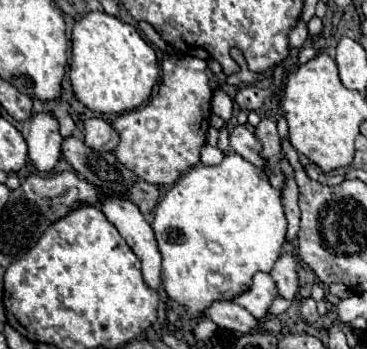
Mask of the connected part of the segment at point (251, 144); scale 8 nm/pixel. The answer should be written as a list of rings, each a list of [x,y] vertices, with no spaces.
[[[235,126],[233,132],[231,132],[231,148],[243,156],[247,162],[259,166],[259,168],[267,168],[267,160],[259,154],[261,146],[259,146],[259,140],[255,138],[253,132],[249,132],[245,126]]]

